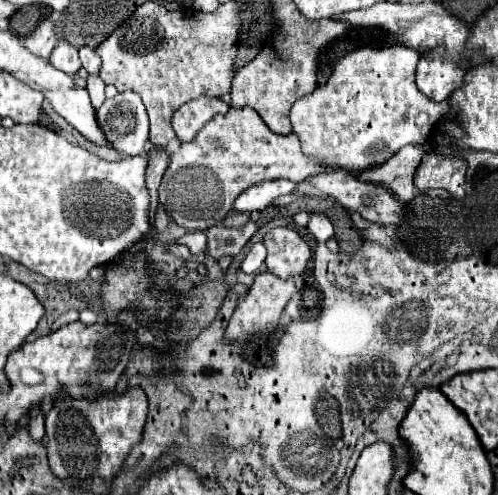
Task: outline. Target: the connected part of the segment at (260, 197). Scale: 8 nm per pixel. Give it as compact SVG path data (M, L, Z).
M283 179L263 181L263 183L257 183L257 185L249 187L247 191L243 191L235 201L235 209L241 213L263 211L267 205L271 205L271 201L275 197L287 195L291 191L295 191L295 185L291 181L283 181Z

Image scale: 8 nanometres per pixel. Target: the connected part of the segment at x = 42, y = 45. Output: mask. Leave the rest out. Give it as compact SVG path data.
M46 18L39 23L29 37L23 39L23 45L40 57L50 57L53 49L58 43L58 37L54 31L54 21Z

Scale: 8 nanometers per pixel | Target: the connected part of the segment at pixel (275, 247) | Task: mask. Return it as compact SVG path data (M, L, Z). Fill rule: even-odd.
M289 227L271 229L265 235L263 245L267 247L267 269L281 279L301 275L311 257L309 245L299 237L297 231Z

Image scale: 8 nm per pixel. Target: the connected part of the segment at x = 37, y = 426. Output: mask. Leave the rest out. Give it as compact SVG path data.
M37 411L35 417L29 421L29 431L35 441L41 441L45 437L45 417L41 411Z

